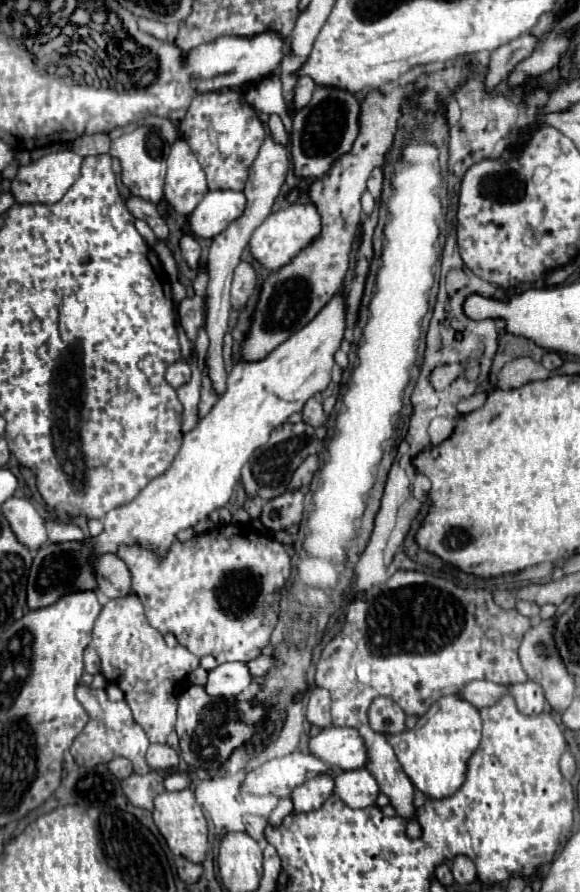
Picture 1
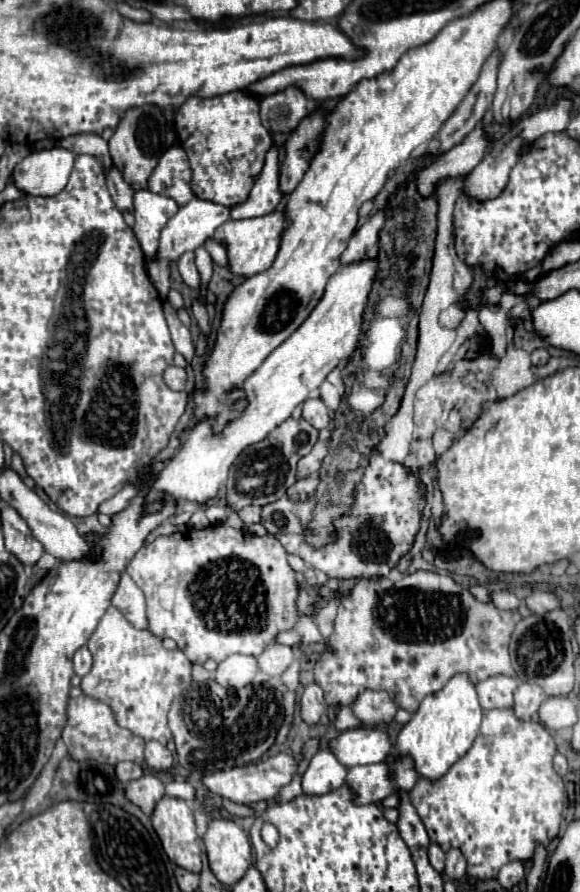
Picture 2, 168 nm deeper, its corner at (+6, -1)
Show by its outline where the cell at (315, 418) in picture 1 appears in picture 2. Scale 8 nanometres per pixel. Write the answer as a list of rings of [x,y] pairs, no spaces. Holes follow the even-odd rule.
[[[307,399],[303,403],[303,419],[309,421],[315,429],[325,429],[331,423],[329,409],[321,399]]]

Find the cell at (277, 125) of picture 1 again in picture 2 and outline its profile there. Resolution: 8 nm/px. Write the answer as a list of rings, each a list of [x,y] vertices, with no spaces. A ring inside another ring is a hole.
[[[271,147],[269,155],[265,157],[265,167],[249,193],[249,199],[233,207],[231,217],[247,219],[247,217],[261,217],[273,213],[281,201],[281,193],[277,191],[277,175],[279,175],[279,153],[277,147]]]

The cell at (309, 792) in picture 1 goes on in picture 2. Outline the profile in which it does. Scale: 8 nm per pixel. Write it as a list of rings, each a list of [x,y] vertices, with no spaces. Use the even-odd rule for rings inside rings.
[[[321,749],[313,755],[309,769],[303,775],[303,791],[309,795],[325,795],[345,783],[347,767],[341,765],[331,749]]]

